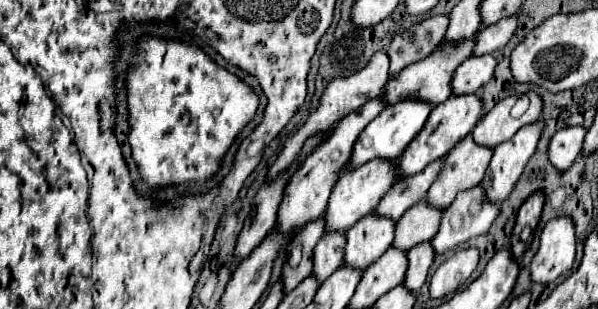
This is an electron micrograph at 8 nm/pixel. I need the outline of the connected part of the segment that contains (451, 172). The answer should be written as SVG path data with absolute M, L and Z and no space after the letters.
M471 135L459 141L457 147L447 153L447 163L443 167L443 175L435 179L431 191L427 193L427 203L433 203L437 209L449 207L457 193L471 189L481 183L487 165L491 161L493 151L489 147L477 145Z

